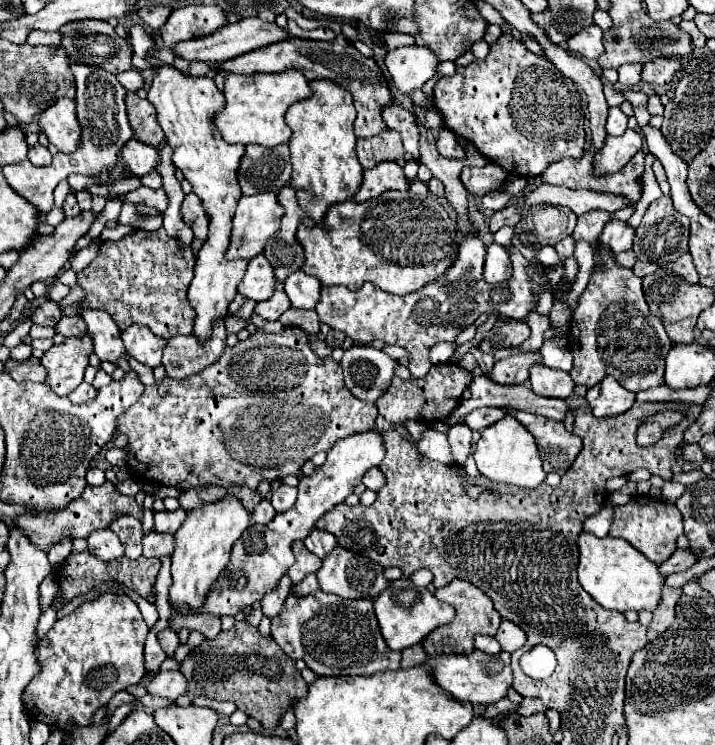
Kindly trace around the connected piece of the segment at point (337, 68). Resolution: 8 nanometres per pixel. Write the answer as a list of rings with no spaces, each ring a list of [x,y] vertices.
[[[337,36],[335,40],[321,42],[321,40],[303,40],[303,38],[289,38],[281,40],[277,44],[269,44],[265,48],[257,48],[249,54],[237,56],[233,60],[223,62],[219,68],[225,72],[243,72],[243,74],[253,74],[253,72],[285,72],[289,68],[295,68],[303,72],[307,80],[315,78],[329,78],[341,86],[345,86],[355,100],[357,108],[357,120],[355,120],[355,136],[357,138],[371,138],[387,130],[385,120],[381,116],[383,108],[387,104],[395,104],[393,94],[389,90],[389,82],[383,76],[381,68],[373,58],[367,58],[357,52],[357,48],[343,36]]]

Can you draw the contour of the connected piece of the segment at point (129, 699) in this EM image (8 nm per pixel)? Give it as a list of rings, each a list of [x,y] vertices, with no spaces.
[[[125,690],[125,692],[119,692],[119,694],[113,696],[113,700],[109,702],[109,706],[107,706],[107,716],[109,716],[117,706],[121,706],[121,704],[135,704],[135,702],[137,702],[137,696],[129,694],[127,690]]]

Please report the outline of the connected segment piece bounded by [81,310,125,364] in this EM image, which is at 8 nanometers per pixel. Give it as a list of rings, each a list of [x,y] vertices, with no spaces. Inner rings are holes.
[[[85,310],[81,318],[87,322],[89,334],[95,340],[95,354],[99,360],[117,362],[121,354],[125,354],[125,344],[121,344],[121,330],[113,322],[113,318],[103,310]]]

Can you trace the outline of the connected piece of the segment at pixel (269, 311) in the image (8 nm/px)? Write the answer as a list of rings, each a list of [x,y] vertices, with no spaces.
[[[277,288],[275,294],[273,294],[273,298],[265,300],[265,302],[257,302],[255,312],[257,312],[261,318],[265,318],[265,320],[279,320],[279,316],[281,316],[289,306],[291,306],[291,302],[289,302],[287,294],[283,292],[283,288]]]

